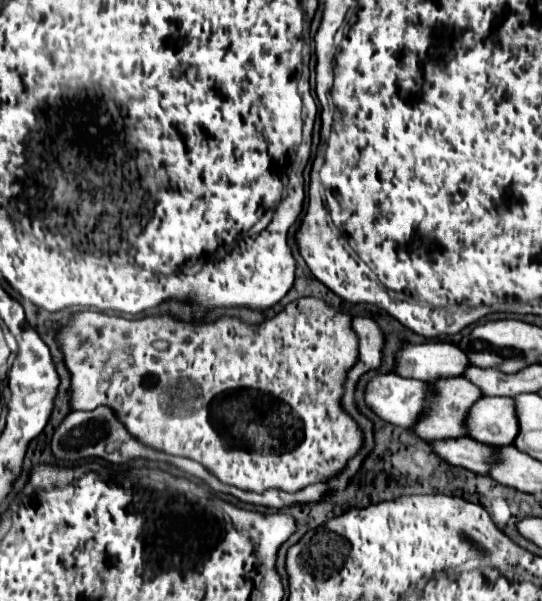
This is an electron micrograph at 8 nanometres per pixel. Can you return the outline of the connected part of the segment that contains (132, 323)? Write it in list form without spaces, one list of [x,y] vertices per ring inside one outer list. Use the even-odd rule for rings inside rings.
[[[320,298],[294,300],[286,304],[286,308],[280,314],[260,324],[246,324],[240,318],[232,318],[232,316],[220,316],[214,322],[180,322],[180,320],[174,320],[172,314],[146,316],[140,320],[124,320],[120,316],[108,316],[102,312],[84,310],[84,312],[72,314],[68,324],[58,330],[54,340],[58,348],[62,350],[64,364],[70,372],[70,410],[94,410],[98,406],[108,406],[112,408],[116,418],[124,424],[124,428],[130,432],[130,436],[140,440],[140,444],[154,448],[158,452],[166,452],[170,456],[184,456],[184,458],[196,460],[208,472],[212,472],[222,484],[230,484],[240,490],[258,492],[258,494],[270,488],[278,488],[284,492],[298,492],[310,484],[326,482],[338,476],[346,468],[350,458],[354,458],[362,450],[362,444],[364,444],[362,428],[352,416],[348,416],[342,410],[342,396],[344,396],[344,382],[346,382],[344,376],[348,374],[350,368],[356,366],[358,336],[352,330],[352,316],[328,306]],[[128,340],[134,340],[134,346],[136,346],[134,352],[126,350],[128,356],[134,356],[134,386],[124,386],[118,392],[112,392],[104,380],[104,366],[110,360],[112,352],[124,352],[124,342]]]

